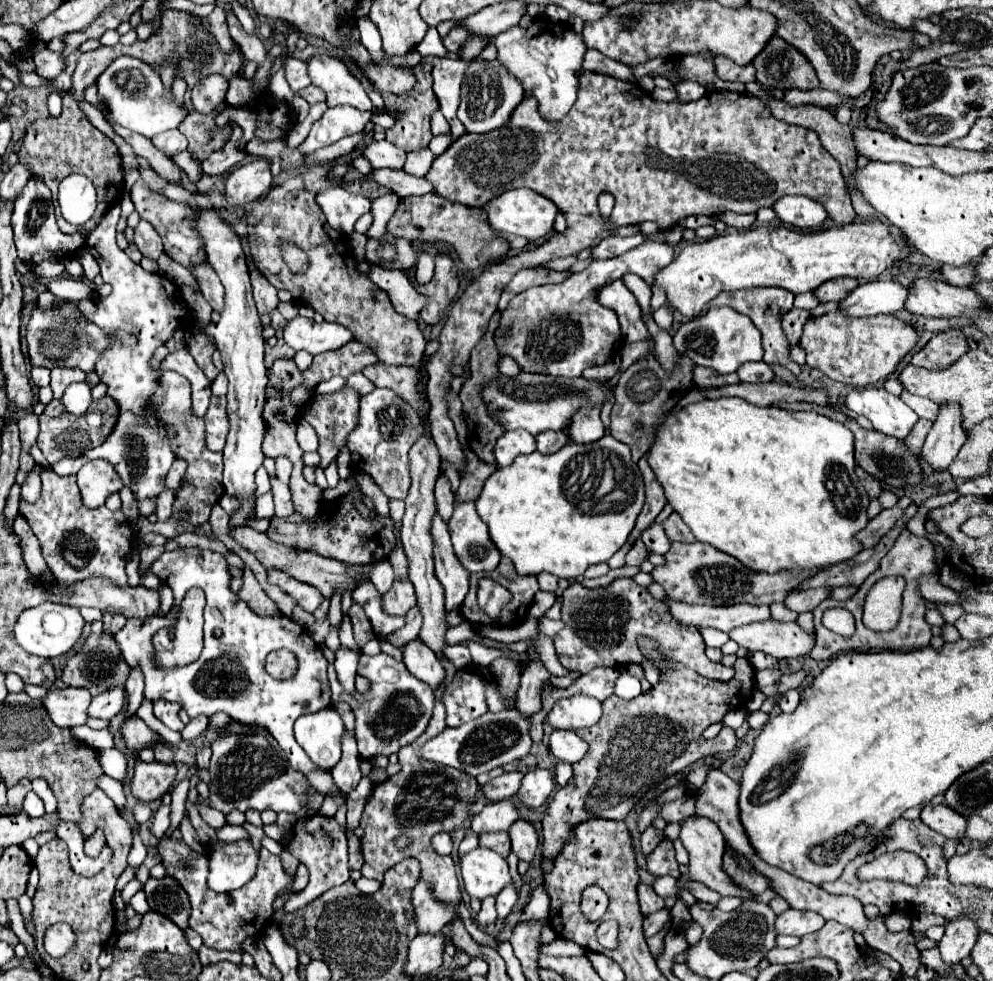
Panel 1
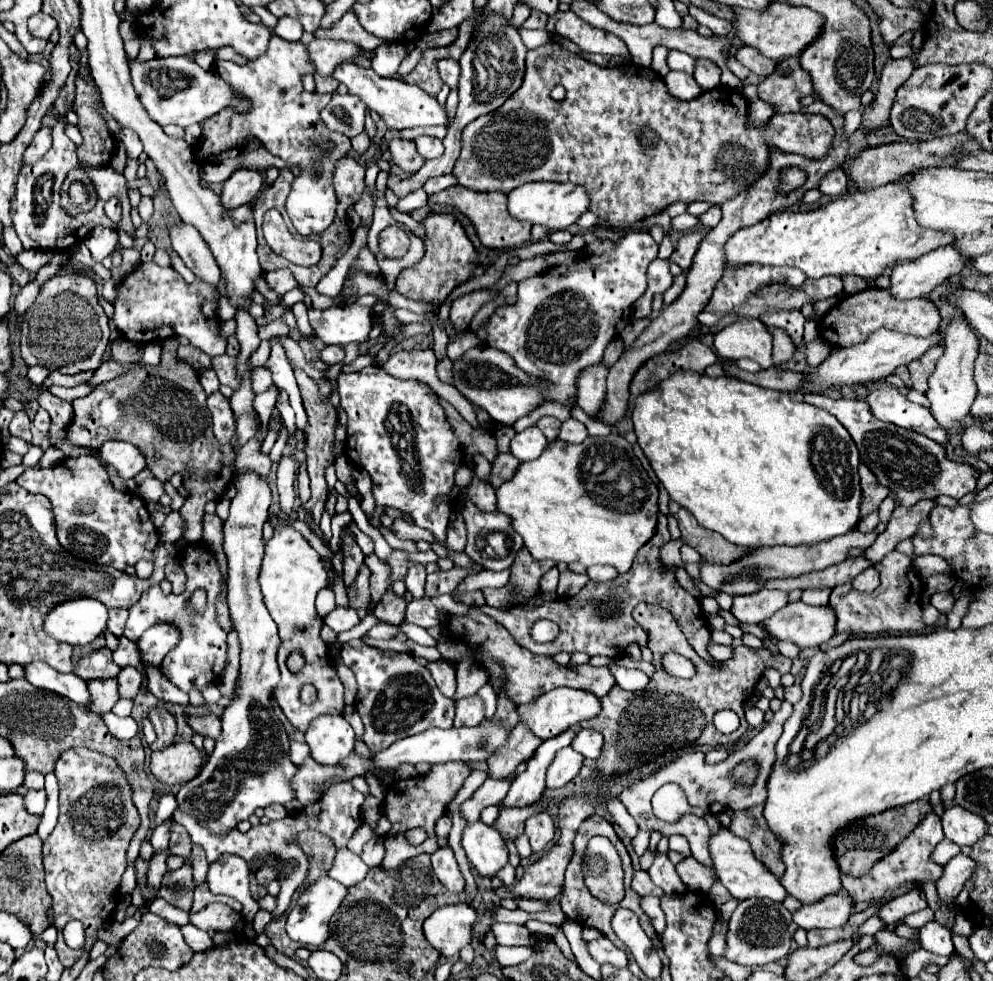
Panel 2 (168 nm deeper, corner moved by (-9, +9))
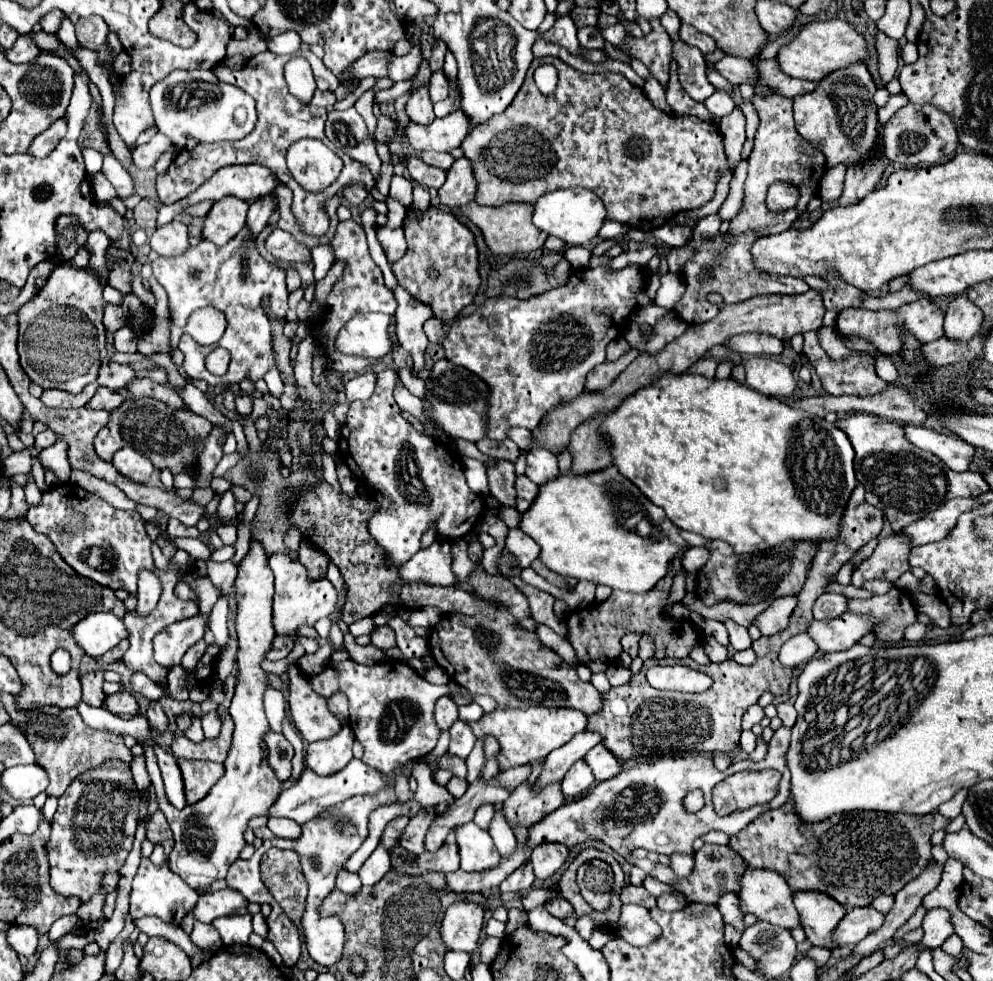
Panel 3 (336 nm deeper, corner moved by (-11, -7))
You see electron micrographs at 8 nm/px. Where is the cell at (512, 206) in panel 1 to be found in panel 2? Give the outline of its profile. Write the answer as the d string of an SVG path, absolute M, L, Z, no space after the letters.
M527 182L507 194L509 204L507 210L513 218L525 220L531 224L541 224L549 230L565 230L589 208L589 198L583 188L573 188L573 184L557 184L557 182Z

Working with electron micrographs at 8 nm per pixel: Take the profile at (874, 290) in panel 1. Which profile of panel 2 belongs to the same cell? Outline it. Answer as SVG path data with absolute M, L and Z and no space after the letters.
M941 246L925 256L893 268L889 292L895 300L923 298L935 286L961 272L965 258L953 246Z

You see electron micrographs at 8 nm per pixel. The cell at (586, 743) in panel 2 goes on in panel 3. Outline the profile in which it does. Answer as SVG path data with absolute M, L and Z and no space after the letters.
M597 744L587 756L585 756L589 768L593 770L593 776L597 782L617 776L623 770L623 764L619 758L615 758L603 744Z

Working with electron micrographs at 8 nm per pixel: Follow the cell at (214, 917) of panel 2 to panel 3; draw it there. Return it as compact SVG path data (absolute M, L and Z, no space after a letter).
M195 922L195 928L191 932L191 940L195 946L205 948L205 950L219 950L223 946L219 932L211 924Z

